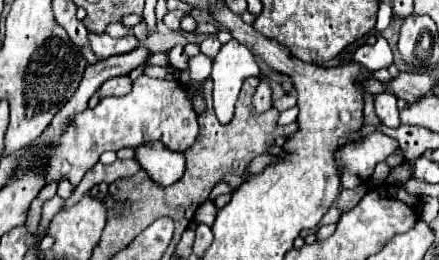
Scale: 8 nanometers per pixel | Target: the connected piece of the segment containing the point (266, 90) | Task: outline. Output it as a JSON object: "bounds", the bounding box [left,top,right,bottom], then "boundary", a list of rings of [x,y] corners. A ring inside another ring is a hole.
{"bounds":[253,82,273,114],"boundary":[[[261,82],[257,86],[257,92],[253,96],[253,110],[255,114],[261,114],[261,112],[267,112],[271,108],[273,100],[271,100],[271,88],[267,82]]]}

